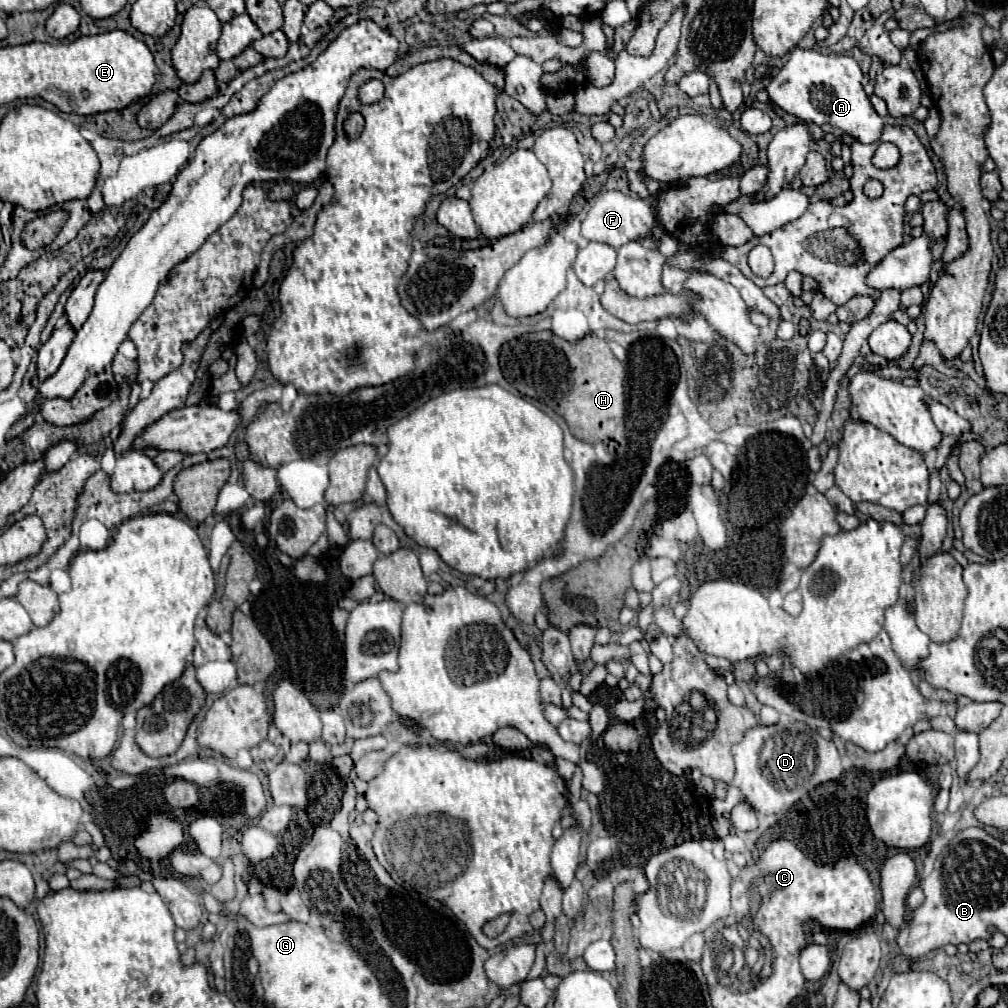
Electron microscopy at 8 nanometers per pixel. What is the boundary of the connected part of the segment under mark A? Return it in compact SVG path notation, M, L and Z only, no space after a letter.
M795 47L789 53L789 61L779 69L765 91L773 105L801 121L813 121L829 133L851 133L861 143L873 143L881 137L883 119L875 113L869 97L865 95L861 77L863 73L853 57L835 53L823 55L813 49Z

